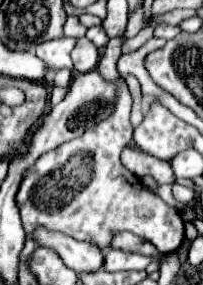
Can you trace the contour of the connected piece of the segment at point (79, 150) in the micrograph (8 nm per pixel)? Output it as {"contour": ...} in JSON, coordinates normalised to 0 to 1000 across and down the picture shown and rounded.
{"contour":[[[547,137],[488,207],[478,256],[547,284],[576,312],[576,354],[557,396],[498,432],[429,453],[399,481],[350,488],[281,523],[202,544],[163,593],[123,607],[103,642],[103,670],[84,677],[84,719],[103,726],[113,796],[143,818],[163,782],[202,782],[212,796],[261,796],[271,811],[320,811],[360,825],[379,846],[458,853],[498,867],[498,881],[547,867],[547,846],[576,818],[635,811],[744,846],[783,888],[833,895],[901,860],[901,768],[892,754],[793,705],[793,691],[724,670],[695,635],[626,600],[586,544],[616,509],[645,502],[655,446],[645,446],[645,326],[576,249],[576,207],[596,200],[596,137]]]}

